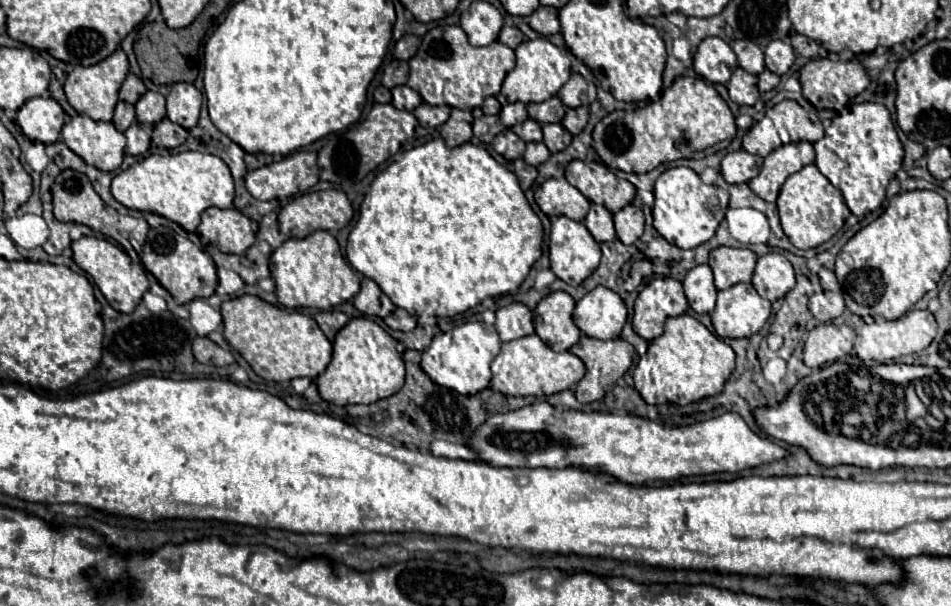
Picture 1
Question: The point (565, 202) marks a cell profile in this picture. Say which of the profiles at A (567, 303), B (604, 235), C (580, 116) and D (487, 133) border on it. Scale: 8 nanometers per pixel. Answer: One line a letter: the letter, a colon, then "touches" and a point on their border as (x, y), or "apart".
A: apart
B: touches (587, 212)
C: apart
D: apart

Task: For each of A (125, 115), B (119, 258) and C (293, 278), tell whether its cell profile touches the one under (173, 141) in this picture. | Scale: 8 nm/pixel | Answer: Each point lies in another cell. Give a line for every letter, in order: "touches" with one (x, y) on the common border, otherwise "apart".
A: apart
B: apart
C: apart

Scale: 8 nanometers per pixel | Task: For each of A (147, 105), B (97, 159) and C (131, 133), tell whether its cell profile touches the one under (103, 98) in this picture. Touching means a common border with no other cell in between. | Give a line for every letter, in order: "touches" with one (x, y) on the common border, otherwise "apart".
A: apart
B: touches (94, 119)
C: apart

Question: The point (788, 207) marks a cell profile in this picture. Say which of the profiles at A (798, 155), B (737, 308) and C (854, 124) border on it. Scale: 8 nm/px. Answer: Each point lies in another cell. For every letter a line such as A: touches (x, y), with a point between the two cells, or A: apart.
A: touches (788, 177)
B: apart
C: touches (834, 186)

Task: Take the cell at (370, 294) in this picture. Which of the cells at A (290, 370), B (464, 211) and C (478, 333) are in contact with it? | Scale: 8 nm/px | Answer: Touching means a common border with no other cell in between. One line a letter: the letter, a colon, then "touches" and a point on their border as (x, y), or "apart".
A: apart
B: touches (380, 289)
C: apart

